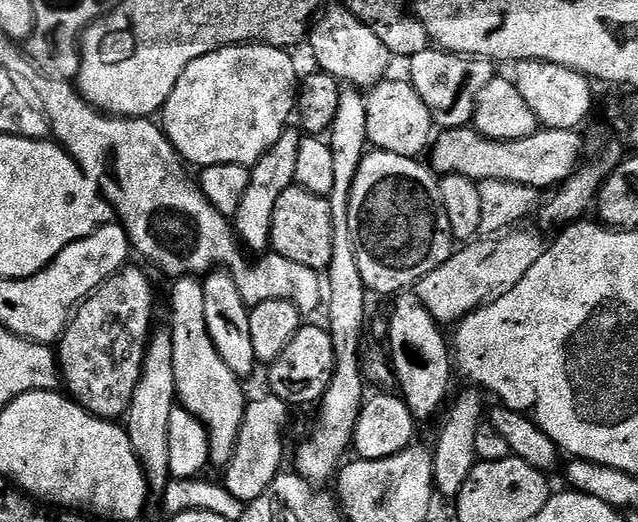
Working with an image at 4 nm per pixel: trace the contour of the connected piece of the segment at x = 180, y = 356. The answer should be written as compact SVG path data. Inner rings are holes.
M179 278L174 281L171 288L171 325L169 331L173 342L173 382L175 383L175 399L178 407L184 408L195 420L199 420L207 431L209 438L209 450L211 451L210 463L226 468L234 456L234 448L237 446L238 434L241 432L242 419L245 418L249 396L243 393L240 377L237 377L221 362L221 356L213 346L209 338L209 332L205 326L205 294L202 283L195 278Z

